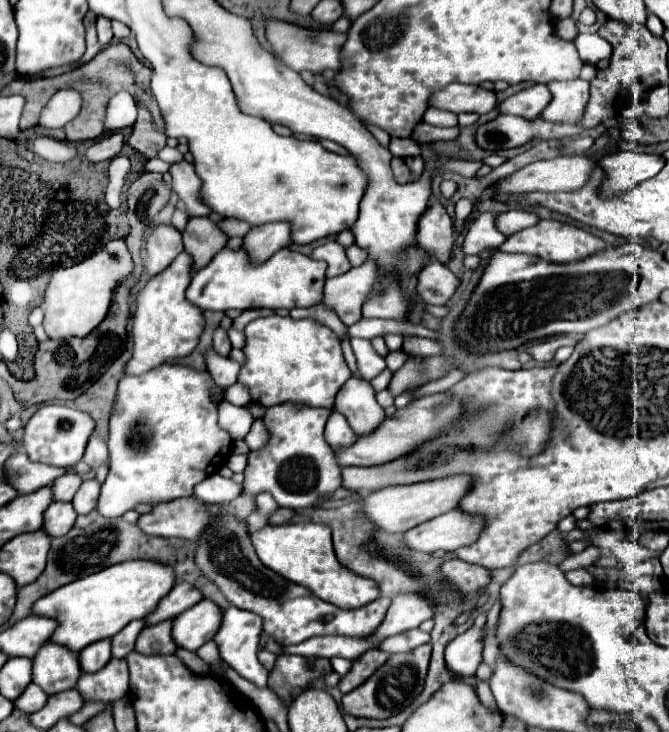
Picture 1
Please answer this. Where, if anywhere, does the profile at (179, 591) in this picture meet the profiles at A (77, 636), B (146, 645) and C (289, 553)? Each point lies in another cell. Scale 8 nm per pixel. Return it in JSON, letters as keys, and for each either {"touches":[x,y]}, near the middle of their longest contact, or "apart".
{"A":{"touches":[159,601]},"B":{"touches":[158,622]},"C":"apart"}

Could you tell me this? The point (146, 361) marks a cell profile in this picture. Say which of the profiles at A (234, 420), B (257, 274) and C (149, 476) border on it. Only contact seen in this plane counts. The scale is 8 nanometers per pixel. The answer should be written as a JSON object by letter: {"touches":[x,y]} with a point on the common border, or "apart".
{"A":"apart","B":{"touches":[187,299]},"C":{"touches":[151,367]}}

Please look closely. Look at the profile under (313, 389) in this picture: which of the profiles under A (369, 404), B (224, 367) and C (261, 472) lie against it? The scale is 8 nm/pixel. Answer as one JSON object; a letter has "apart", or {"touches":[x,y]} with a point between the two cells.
{"A":{"touches":[339,390]},"B":{"touches":[239,372]},"C":{"touches":[299,403]}}

